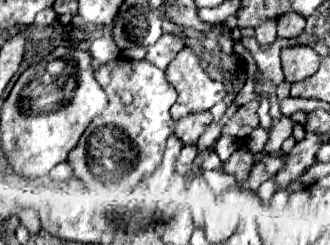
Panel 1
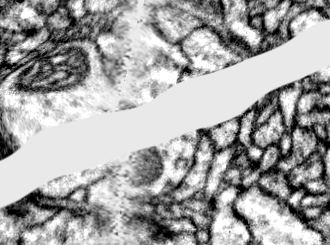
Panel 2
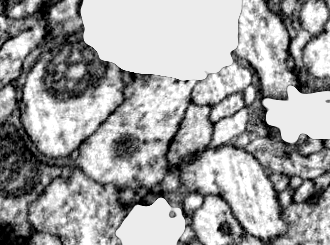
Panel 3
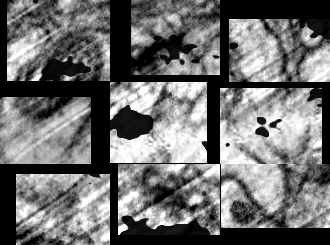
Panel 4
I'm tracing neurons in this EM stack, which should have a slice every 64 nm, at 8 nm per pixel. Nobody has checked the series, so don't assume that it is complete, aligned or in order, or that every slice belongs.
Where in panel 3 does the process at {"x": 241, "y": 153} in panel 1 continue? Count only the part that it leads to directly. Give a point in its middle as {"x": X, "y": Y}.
{"x": 280, "y": 182}

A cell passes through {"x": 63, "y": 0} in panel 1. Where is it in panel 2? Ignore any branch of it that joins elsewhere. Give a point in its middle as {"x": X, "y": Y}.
{"x": 78, "y": 11}

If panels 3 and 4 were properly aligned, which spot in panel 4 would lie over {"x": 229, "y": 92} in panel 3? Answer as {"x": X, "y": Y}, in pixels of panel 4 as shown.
{"x": 201, "y": 93}

